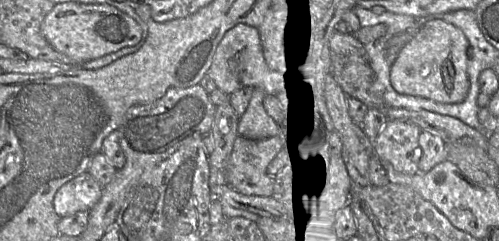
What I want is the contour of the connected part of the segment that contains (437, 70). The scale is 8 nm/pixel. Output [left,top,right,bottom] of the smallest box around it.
[391,20,470,103]

